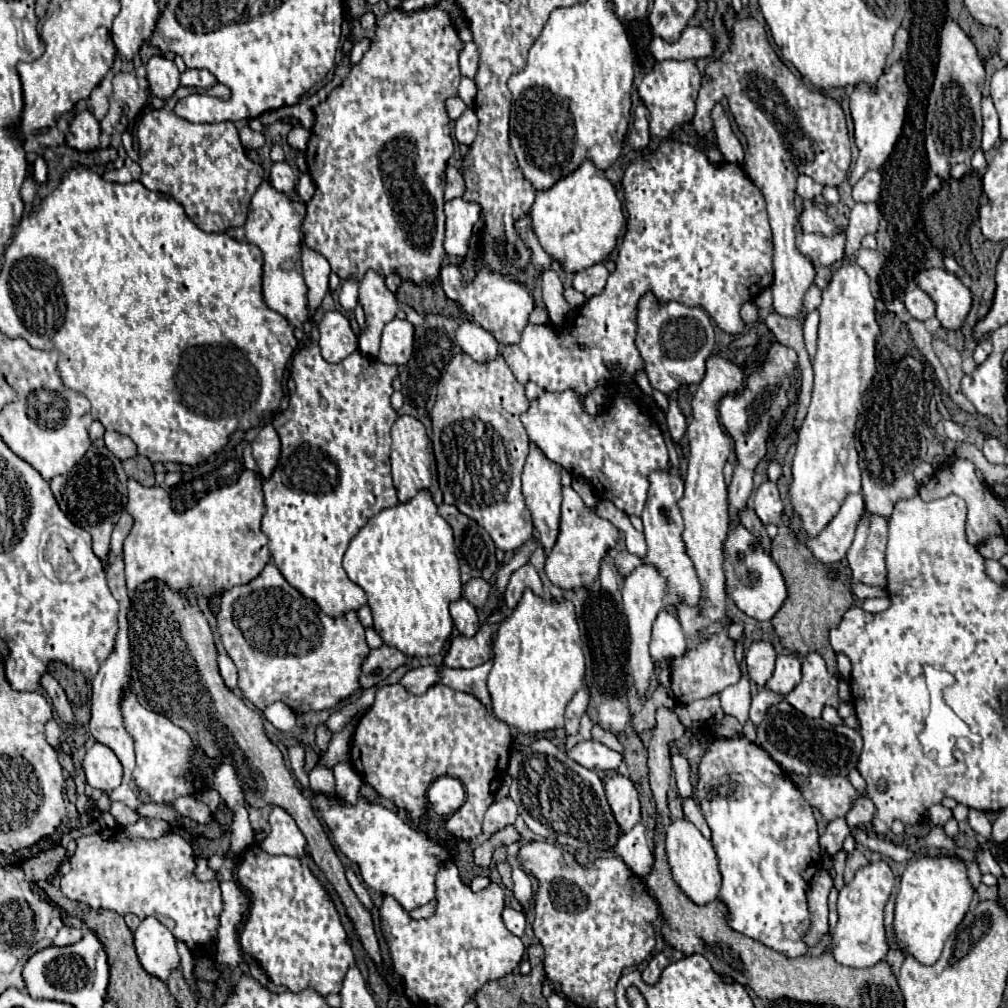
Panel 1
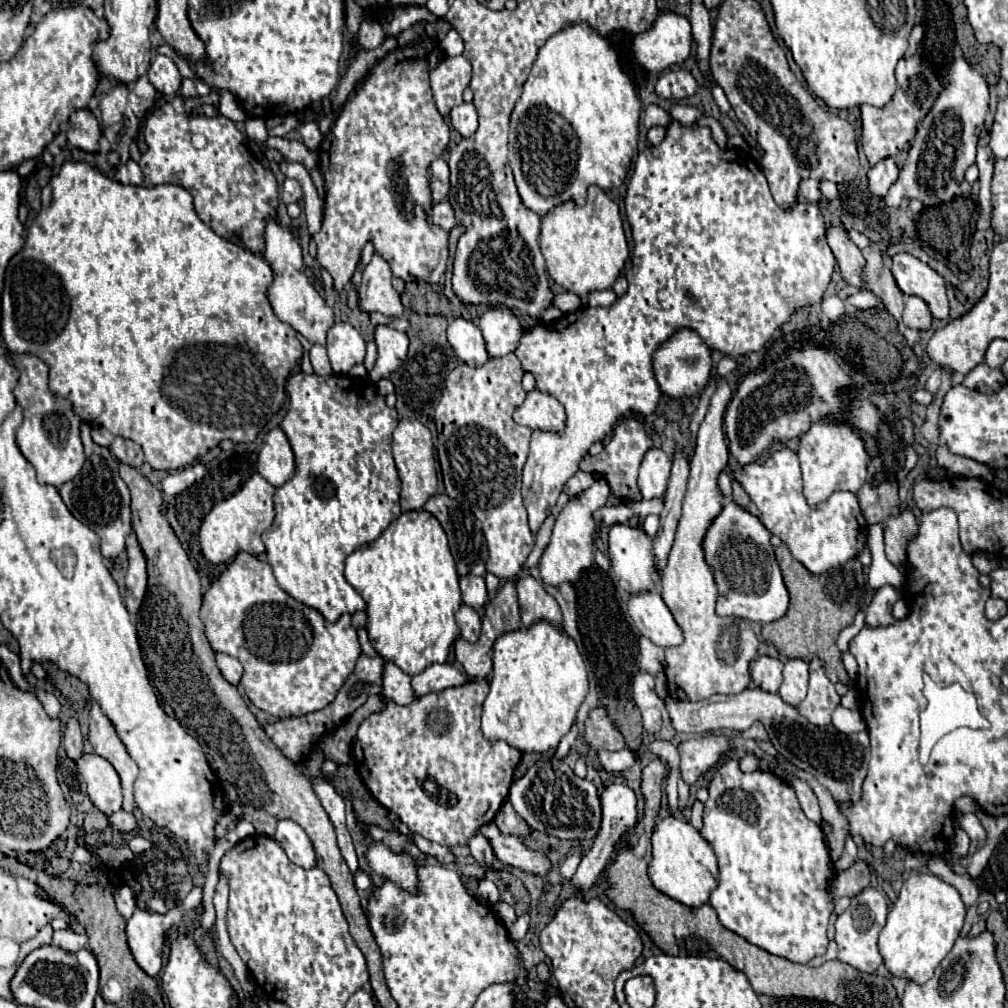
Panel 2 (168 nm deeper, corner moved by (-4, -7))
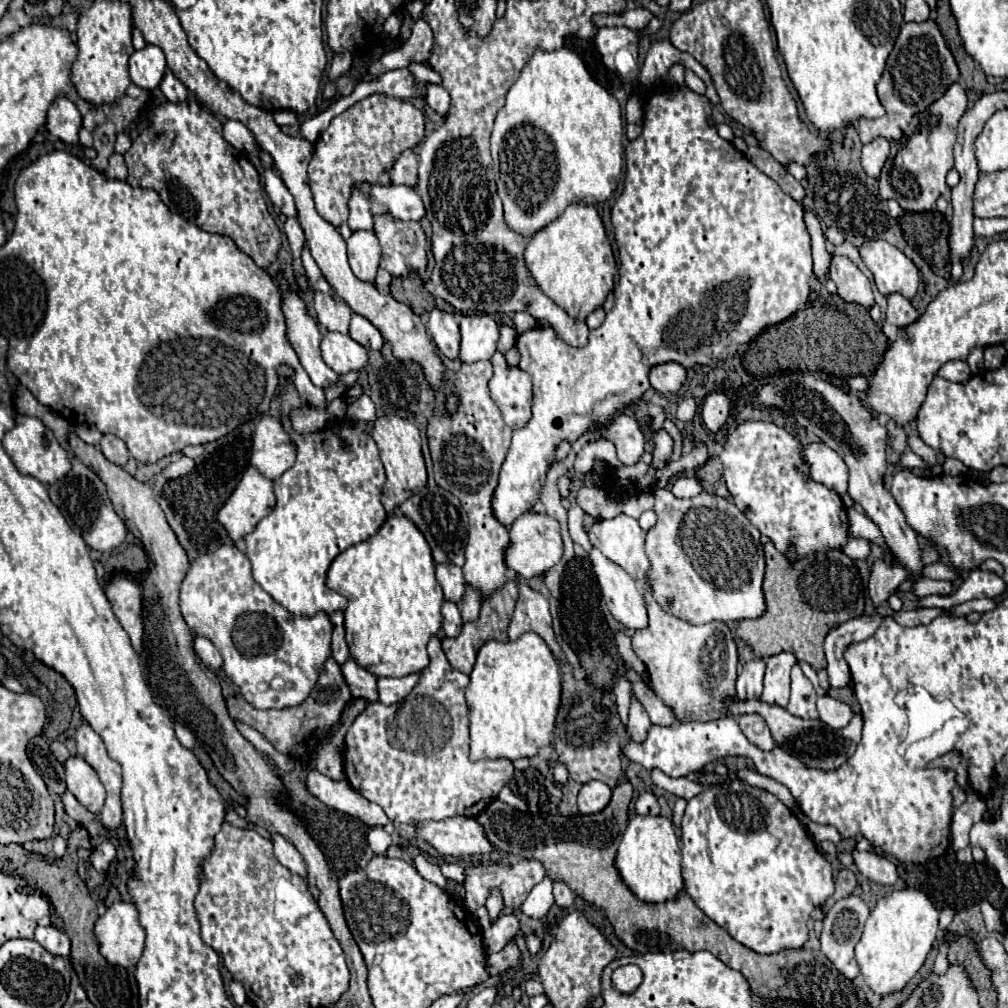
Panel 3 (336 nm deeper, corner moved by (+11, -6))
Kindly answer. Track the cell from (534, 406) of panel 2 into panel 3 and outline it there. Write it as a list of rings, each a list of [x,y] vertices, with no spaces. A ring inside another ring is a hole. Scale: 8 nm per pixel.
[[[502,352],[492,356],[492,366],[494,374],[488,382],[492,400],[512,430],[524,428],[532,416],[532,378],[524,370],[508,366]]]

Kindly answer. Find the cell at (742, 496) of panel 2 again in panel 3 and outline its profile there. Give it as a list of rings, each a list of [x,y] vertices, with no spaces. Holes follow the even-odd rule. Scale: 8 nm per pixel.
[[[710,456],[704,466],[696,470],[696,478],[702,482],[702,488],[714,496],[728,496],[726,482],[722,476],[722,462],[718,456]]]

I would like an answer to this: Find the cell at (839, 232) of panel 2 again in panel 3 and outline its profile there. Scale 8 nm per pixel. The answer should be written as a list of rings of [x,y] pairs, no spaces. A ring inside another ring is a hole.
[[[832,256],[830,262],[830,278],[838,286],[838,294],[846,302],[856,302],[864,308],[874,306],[874,296],[868,278],[858,270],[858,266],[844,258],[844,256]]]

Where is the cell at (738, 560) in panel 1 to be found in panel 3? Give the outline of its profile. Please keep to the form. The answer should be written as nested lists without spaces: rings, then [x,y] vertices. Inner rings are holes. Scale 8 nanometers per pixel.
[[[660,488],[660,490],[654,490],[654,512],[658,514],[658,522],[654,528],[648,530],[646,534],[646,554],[648,554],[648,560],[650,560],[650,570],[646,574],[646,580],[652,588],[652,596],[654,600],[664,608],[668,610],[672,616],[678,616],[686,622],[692,622],[692,624],[706,624],[706,622],[714,622],[714,620],[720,620],[720,622],[738,622],[738,620],[746,620],[746,618],[760,618],[766,610],[766,604],[764,604],[764,594],[762,594],[762,578],[764,578],[764,550],[762,550],[762,544],[760,544],[760,532],[758,528],[754,528],[750,524],[750,520],[726,498],[720,498],[720,496],[714,496],[714,494],[706,494],[706,492],[700,492],[698,496],[694,498],[688,498],[688,500],[680,500],[676,498],[670,490],[666,488]]]

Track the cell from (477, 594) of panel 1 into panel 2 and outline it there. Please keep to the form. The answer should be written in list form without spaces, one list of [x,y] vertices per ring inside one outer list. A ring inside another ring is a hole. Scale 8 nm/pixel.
[[[467,575],[459,579],[461,585],[461,595],[463,601],[473,607],[473,609],[481,609],[487,601],[487,587],[485,587],[485,579],[483,577],[475,577],[475,575]]]

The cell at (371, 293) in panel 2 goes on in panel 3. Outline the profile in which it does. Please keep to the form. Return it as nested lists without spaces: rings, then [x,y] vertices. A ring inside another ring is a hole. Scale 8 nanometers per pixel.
[[[354,230],[348,238],[348,260],[352,272],[366,282],[374,282],[380,264],[380,244],[372,230]]]

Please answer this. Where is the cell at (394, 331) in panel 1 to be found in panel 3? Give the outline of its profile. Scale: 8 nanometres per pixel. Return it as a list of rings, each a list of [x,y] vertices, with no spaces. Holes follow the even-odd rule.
[[[352,314],[350,318],[350,338],[354,338],[358,344],[370,350],[380,350],[384,346],[384,338],[380,330],[360,314]]]

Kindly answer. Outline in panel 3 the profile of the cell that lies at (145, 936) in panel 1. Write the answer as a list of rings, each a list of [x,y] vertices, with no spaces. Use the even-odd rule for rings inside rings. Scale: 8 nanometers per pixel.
[[[114,902],[96,920],[96,938],[100,954],[116,966],[134,966],[144,950],[144,928],[138,922],[138,910],[132,902]]]

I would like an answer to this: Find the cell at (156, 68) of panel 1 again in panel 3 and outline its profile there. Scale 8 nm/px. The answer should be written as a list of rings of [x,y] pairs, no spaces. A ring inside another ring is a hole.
[[[146,44],[146,48],[136,50],[130,56],[128,68],[130,68],[130,78],[136,86],[144,90],[154,90],[162,82],[166,70],[164,52],[160,50],[160,46]]]

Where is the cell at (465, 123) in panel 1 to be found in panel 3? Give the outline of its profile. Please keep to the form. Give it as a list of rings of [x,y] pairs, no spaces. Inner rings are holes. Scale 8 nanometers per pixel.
[[[426,84],[426,94],[424,94],[424,100],[430,108],[434,108],[440,116],[446,116],[448,114],[448,108],[450,108],[450,94],[438,86],[438,84]]]

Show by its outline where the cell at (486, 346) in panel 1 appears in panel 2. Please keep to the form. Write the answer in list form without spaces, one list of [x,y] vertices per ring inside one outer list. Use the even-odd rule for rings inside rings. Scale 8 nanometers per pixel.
[[[451,319],[447,327],[447,339],[455,353],[469,365],[469,367],[483,367],[491,357],[485,347],[485,339],[471,321],[465,319]]]

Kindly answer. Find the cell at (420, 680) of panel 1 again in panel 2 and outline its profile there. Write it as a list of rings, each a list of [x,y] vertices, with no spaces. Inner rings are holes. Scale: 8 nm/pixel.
[[[387,661],[383,673],[383,697],[393,699],[399,705],[409,705],[417,699],[415,691],[411,691],[411,677],[399,671],[391,661]]]

